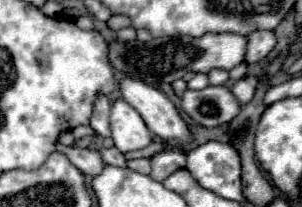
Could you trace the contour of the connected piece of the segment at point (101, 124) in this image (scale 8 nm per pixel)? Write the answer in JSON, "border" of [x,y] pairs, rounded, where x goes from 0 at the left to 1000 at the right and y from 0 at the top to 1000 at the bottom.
{"border":[[[351,464],[318,473],[298,609],[325,657],[338,657],[338,667],[364,657],[364,473],[351,473]]]}

